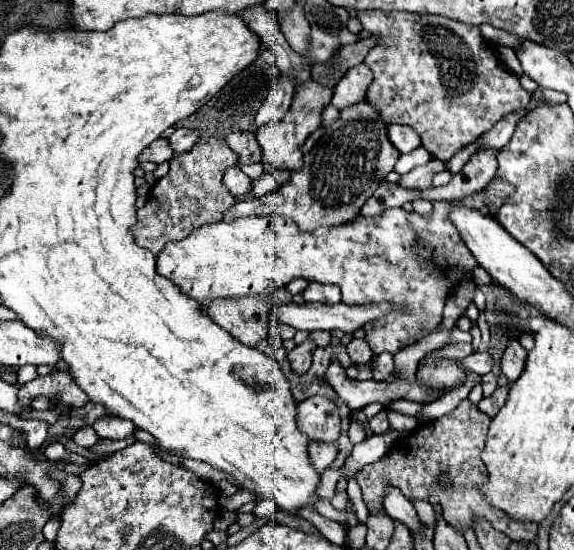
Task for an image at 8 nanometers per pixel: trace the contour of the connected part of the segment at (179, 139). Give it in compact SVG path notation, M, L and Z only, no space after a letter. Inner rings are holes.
M176 129L176 131L168 137L168 143L170 143L174 155L180 155L180 153L190 151L196 141L198 141L198 133L192 131L192 129Z

